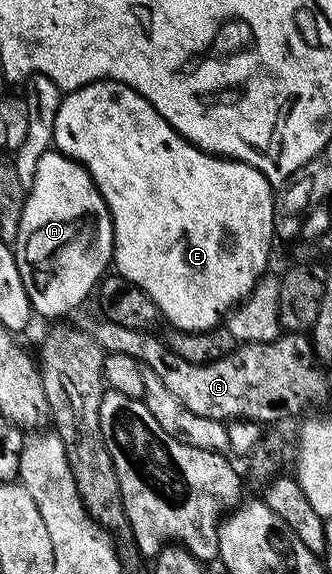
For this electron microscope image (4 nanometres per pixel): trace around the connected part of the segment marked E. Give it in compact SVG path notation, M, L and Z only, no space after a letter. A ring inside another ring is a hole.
M95 80L92 84L75 88L61 99L58 106L57 118L54 119L53 145L55 151L63 152L65 156L77 160L81 166L88 169L92 181L96 183L96 189L106 202L108 213L112 215L115 271L142 290L146 290L146 294L154 298L161 317L165 321L169 320L172 328L180 328L183 332L201 332L207 328L217 327L240 301L252 293L257 280L269 271L268 255L272 252L272 240L274 241L276 236L274 230L276 201L273 185L269 184L268 179L254 166L244 164L241 160L229 160L211 152L203 152L189 140L185 140L172 129L166 118L162 118L162 114L158 114L158 110L154 110L152 103L141 92L135 92L130 86L119 84L116 80Z

